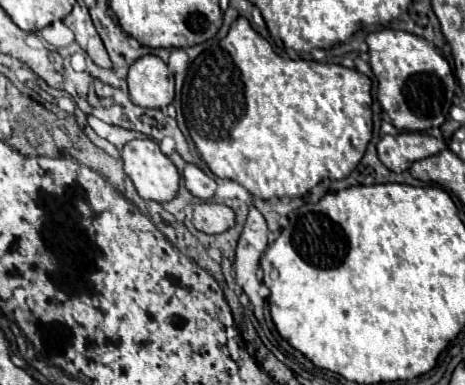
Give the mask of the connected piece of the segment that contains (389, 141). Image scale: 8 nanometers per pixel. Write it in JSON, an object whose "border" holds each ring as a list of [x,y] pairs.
{"border":[[[399,133],[399,135],[385,135],[379,145],[377,153],[381,163],[395,171],[403,173],[407,171],[415,161],[431,157],[439,151],[443,151],[447,145],[443,139],[437,139],[433,135],[425,133]]]}

